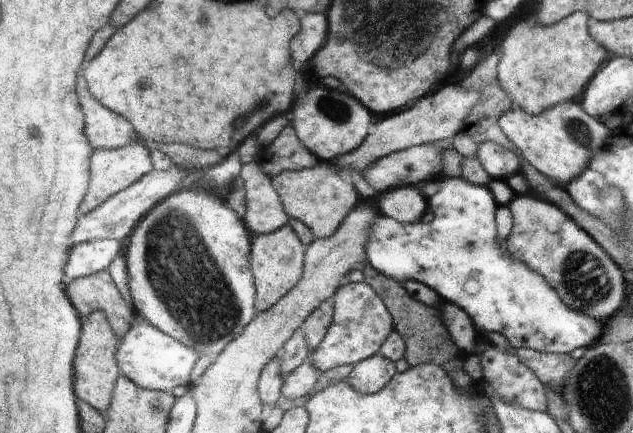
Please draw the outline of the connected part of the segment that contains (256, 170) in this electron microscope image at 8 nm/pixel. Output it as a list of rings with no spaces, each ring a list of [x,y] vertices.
[[[255,160],[242,164],[239,180],[245,188],[244,219],[251,232],[256,235],[269,234],[289,223],[290,217],[271,177]]]

